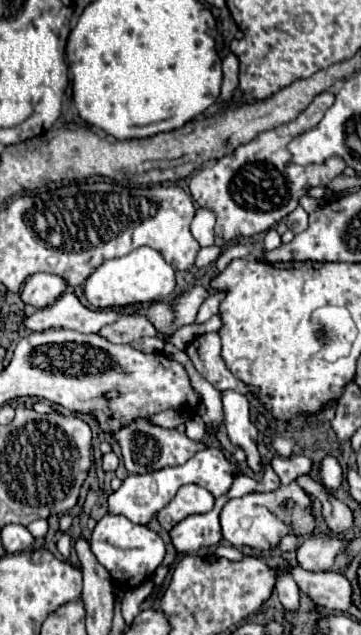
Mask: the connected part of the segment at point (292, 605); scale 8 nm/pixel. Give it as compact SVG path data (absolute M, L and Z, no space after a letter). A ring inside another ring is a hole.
M287 571L279 575L275 589L279 593L279 601L285 607L285 611L297 613L299 611L299 587L297 587L297 583L293 581L293 577Z

